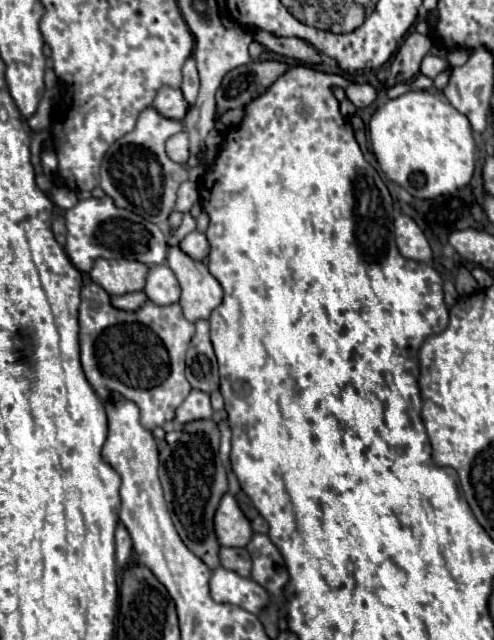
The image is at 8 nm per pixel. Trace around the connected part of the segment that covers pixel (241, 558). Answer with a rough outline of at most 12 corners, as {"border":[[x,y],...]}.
{"border":[[221,547],[219,557],[225,569],[243,577],[251,573],[251,559],[245,549]]}

